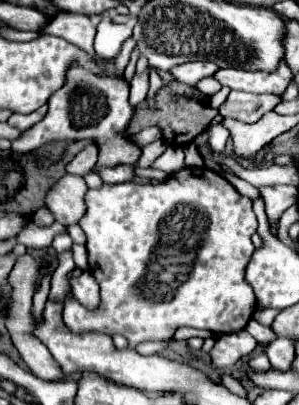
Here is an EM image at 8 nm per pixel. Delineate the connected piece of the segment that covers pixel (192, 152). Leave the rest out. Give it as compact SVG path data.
M192 142L188 146L184 146L184 154L186 154L186 167L190 168L203 168L204 160L198 152L198 148Z

